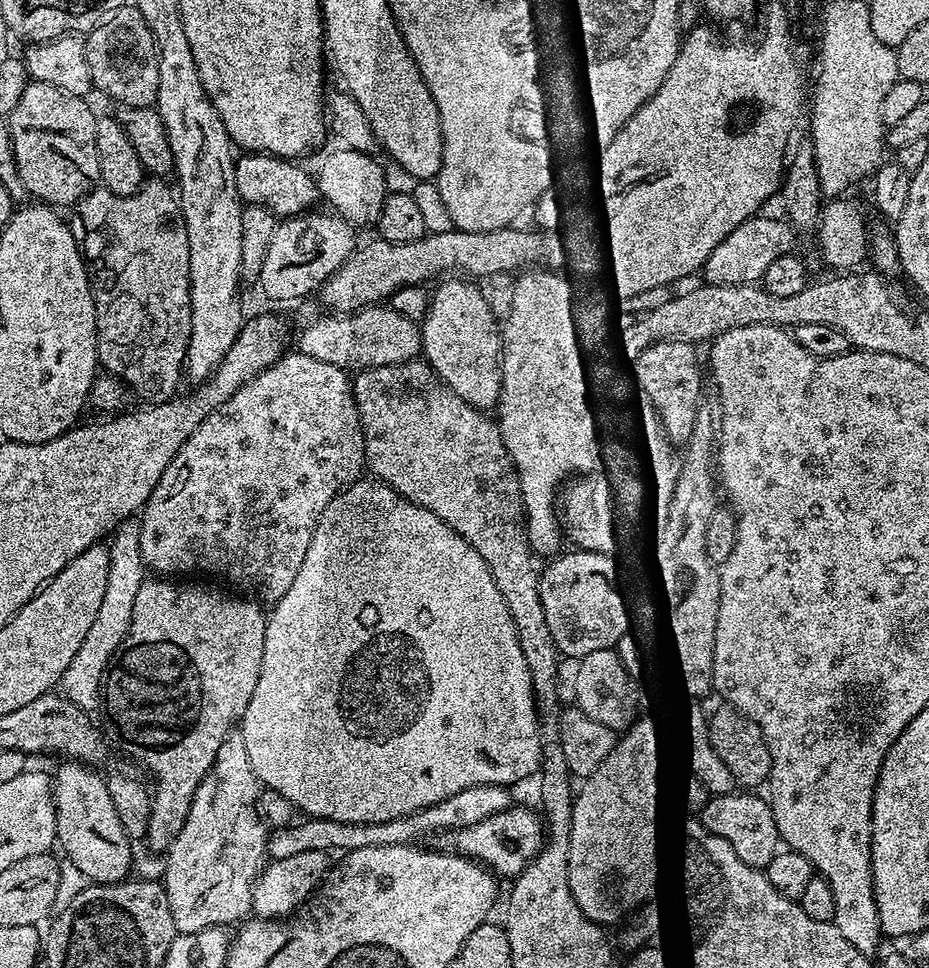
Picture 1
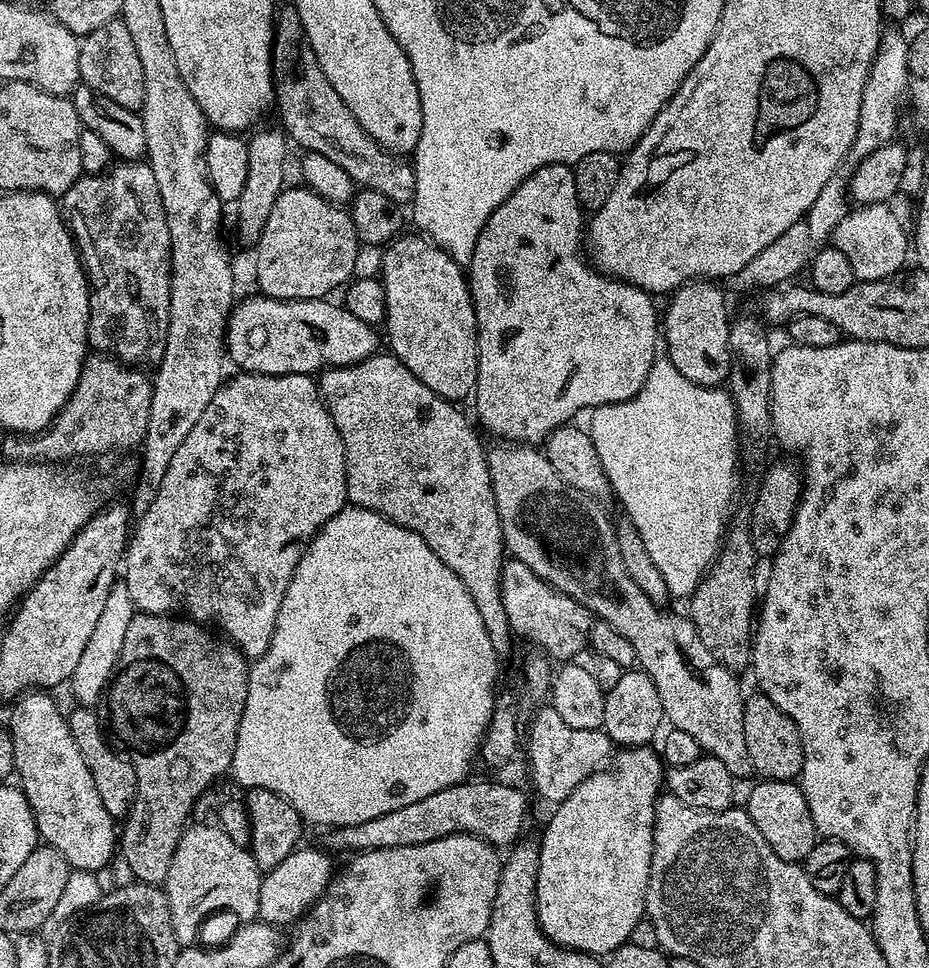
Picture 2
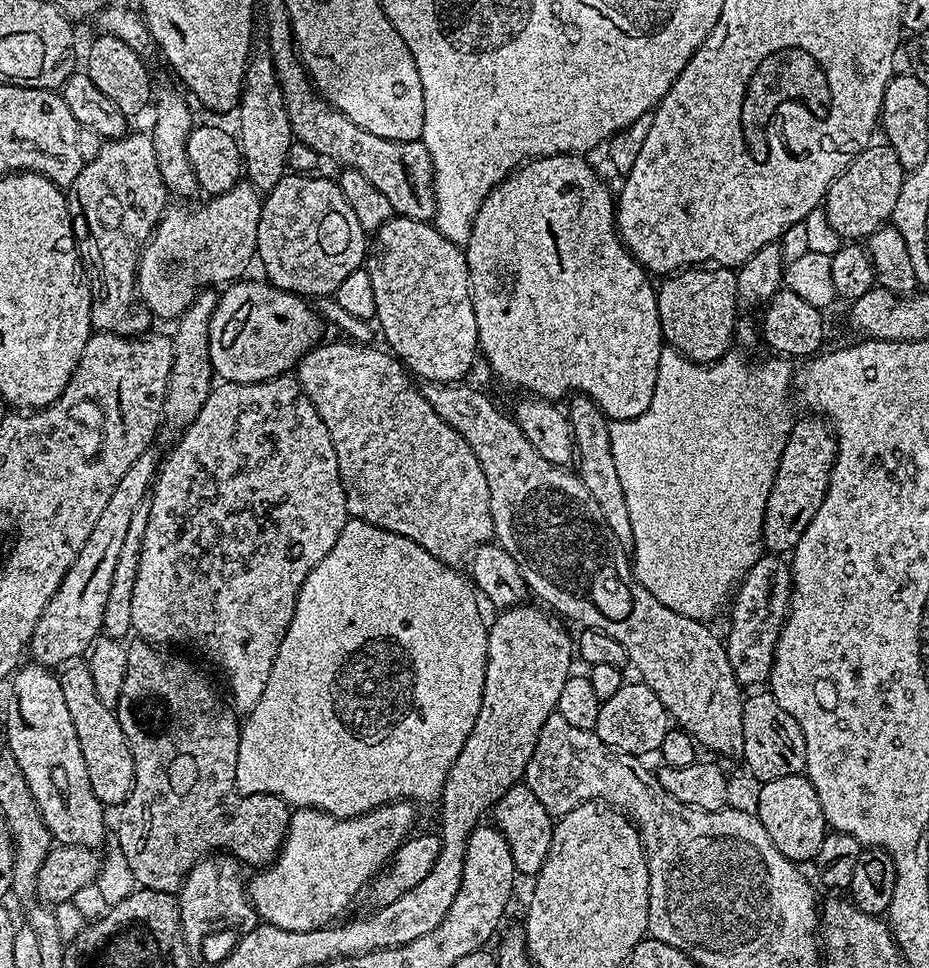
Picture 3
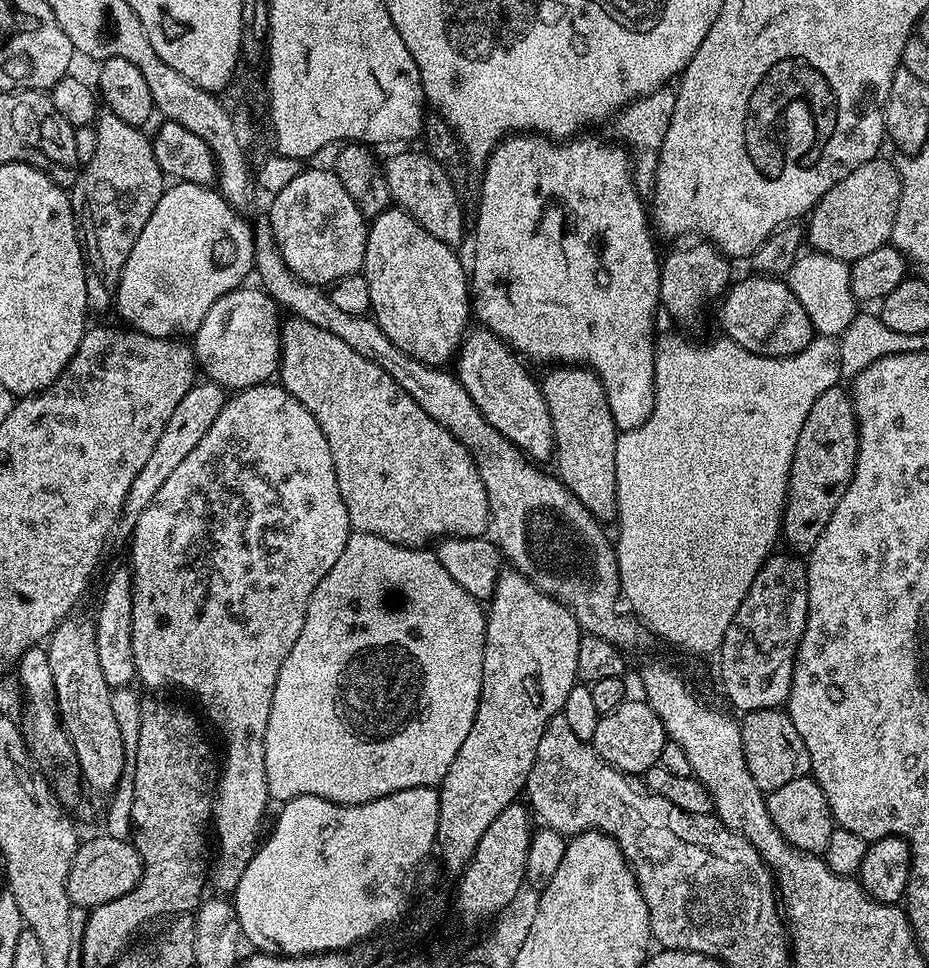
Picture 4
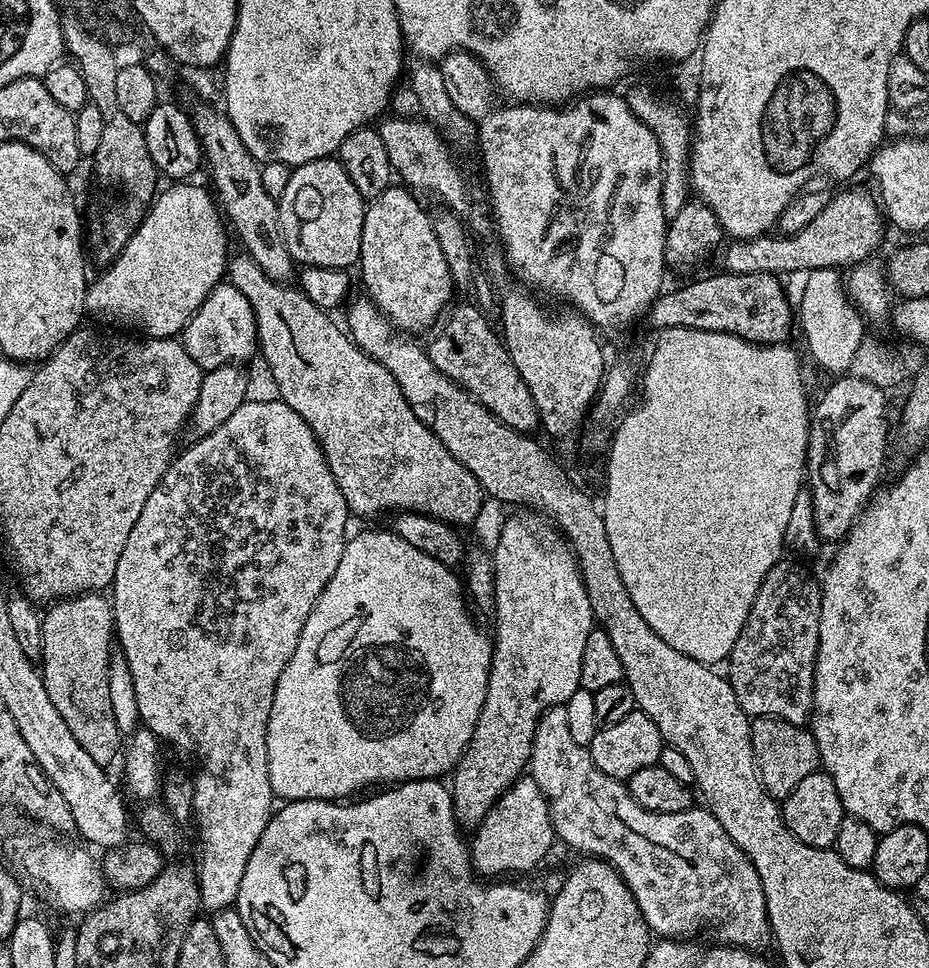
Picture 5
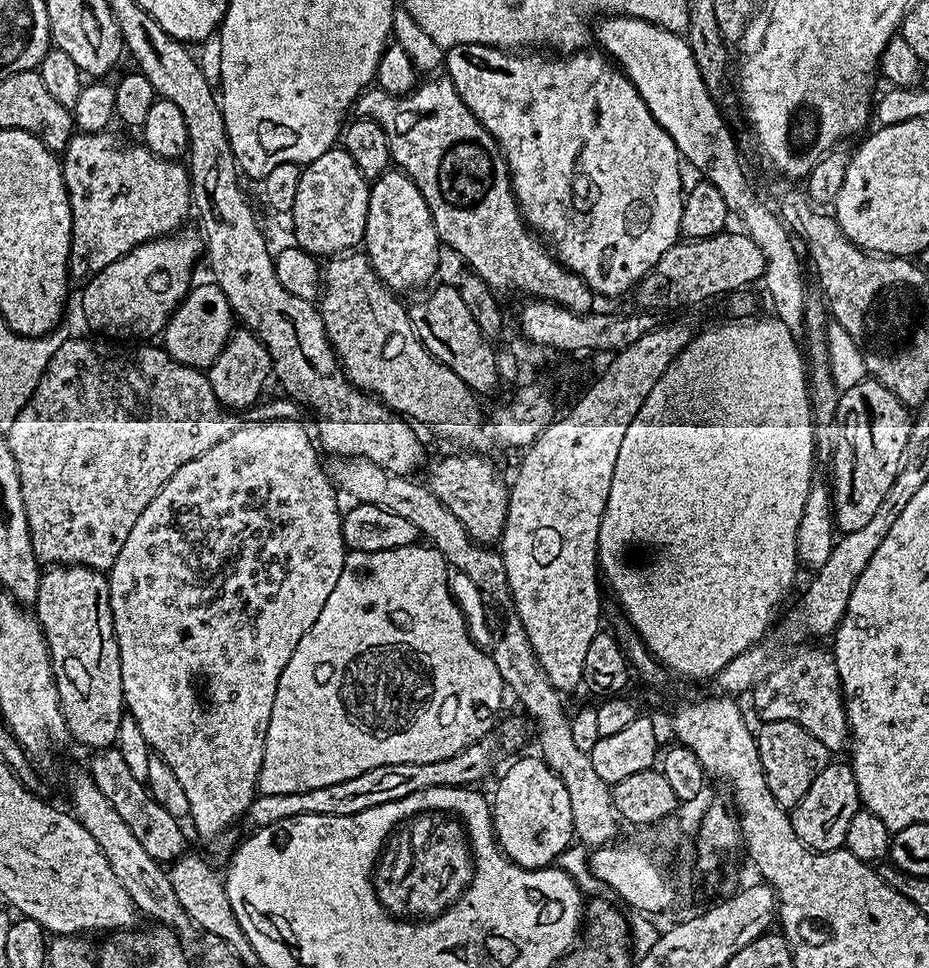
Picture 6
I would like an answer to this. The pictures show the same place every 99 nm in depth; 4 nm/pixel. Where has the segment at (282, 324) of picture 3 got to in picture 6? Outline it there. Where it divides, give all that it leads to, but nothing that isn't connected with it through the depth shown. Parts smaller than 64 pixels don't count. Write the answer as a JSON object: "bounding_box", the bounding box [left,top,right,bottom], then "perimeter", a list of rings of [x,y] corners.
{"bounding_box":[162,282,234,370],"perimeter":[[[214,282],[207,283],[197,283],[188,292],[172,312],[162,333],[162,346],[175,360],[201,370],[211,368],[234,331],[234,313],[226,294],[222,294]]]}

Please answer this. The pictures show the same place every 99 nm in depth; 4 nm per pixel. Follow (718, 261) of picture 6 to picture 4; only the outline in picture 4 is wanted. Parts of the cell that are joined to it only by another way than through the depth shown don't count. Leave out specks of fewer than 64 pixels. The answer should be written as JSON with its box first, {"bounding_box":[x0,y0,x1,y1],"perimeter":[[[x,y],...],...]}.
{"bounding_box":[806,156,902,262],"perimeter":[[[879,156],[864,162],[823,195],[806,224],[806,238],[811,249],[851,262],[890,242],[902,181],[893,161],[884,159]]]}

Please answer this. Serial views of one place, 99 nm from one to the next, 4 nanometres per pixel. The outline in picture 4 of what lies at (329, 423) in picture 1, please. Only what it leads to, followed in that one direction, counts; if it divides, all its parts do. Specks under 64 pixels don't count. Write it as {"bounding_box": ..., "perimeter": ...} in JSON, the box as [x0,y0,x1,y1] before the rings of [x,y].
{"bounding_box":[130,382,352,893],"perimeter":[[[265,382],[256,384],[253,388],[241,388],[235,394],[229,395],[225,399],[222,410],[218,410],[218,416],[214,418],[214,424],[210,426],[210,430],[206,430],[206,434],[202,434],[202,442],[198,442],[198,446],[194,446],[194,450],[190,450],[190,454],[186,454],[186,458],[182,458],[182,463],[174,469],[174,474],[170,474],[170,478],[166,478],[166,482],[162,482],[162,490],[158,490],[158,494],[154,494],[154,502],[150,502],[150,506],[146,506],[146,510],[142,510],[142,514],[136,523],[136,529],[132,531],[130,537],[130,543],[132,543],[130,569],[133,582],[133,660],[136,667],[135,679],[139,683],[144,683],[148,688],[181,688],[182,691],[189,692],[200,703],[201,710],[208,715],[209,722],[220,731],[220,736],[224,739],[224,769],[220,772],[220,781],[217,784],[215,781],[214,784],[212,818],[210,821],[211,827],[214,829],[214,836],[216,832],[216,844],[214,840],[216,860],[214,856],[214,863],[210,868],[210,884],[211,887],[213,884],[220,891],[217,893],[235,893],[238,882],[242,882],[242,874],[246,874],[246,866],[250,862],[250,858],[257,850],[258,841],[261,839],[260,823],[264,820],[264,811],[267,810],[268,804],[270,805],[268,783],[266,782],[266,764],[264,762],[264,743],[266,742],[266,722],[270,722],[270,706],[274,702],[274,686],[278,682],[278,670],[282,666],[282,662],[286,662],[286,654],[290,654],[290,650],[294,650],[294,642],[298,642],[298,634],[302,634],[302,626],[306,622],[308,600],[314,594],[316,587],[322,582],[322,578],[326,578],[326,574],[332,569],[334,562],[338,562],[338,558],[342,558],[342,550],[346,546],[352,531],[352,523],[346,514],[346,502],[342,502],[342,494],[338,490],[338,478],[334,474],[334,462],[330,454],[330,446],[326,442],[326,434],[322,434],[314,414],[310,414],[310,410],[306,410],[306,406],[302,406],[302,402],[298,402],[298,398],[291,396],[284,389],[283,384],[279,382]]]}

